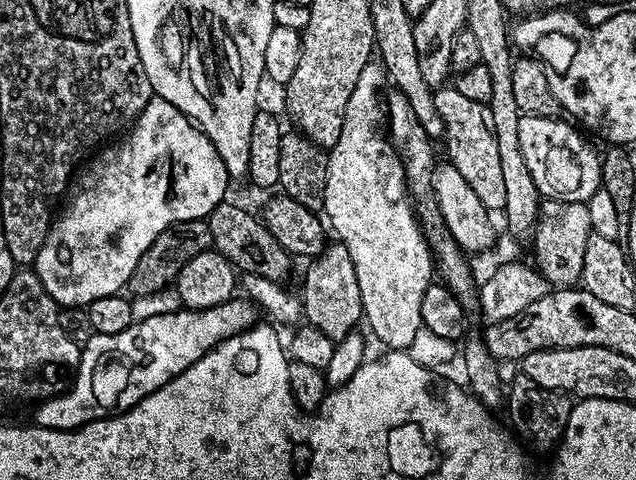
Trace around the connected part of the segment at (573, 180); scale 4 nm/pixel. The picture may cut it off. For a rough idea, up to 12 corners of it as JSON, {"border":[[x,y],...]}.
{"border":[[523,115],[520,150],[545,199],[586,204],[602,162],[573,123]]}

